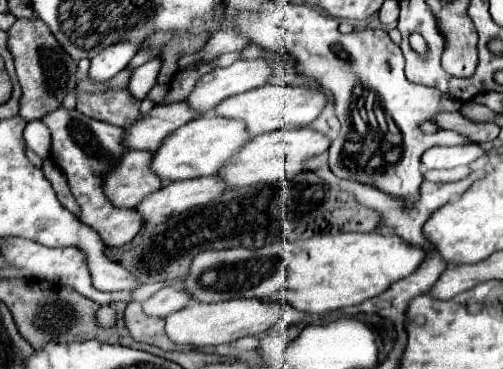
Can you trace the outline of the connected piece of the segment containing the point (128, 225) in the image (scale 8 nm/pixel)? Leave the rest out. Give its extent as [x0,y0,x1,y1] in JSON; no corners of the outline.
[42,107,142,247]

